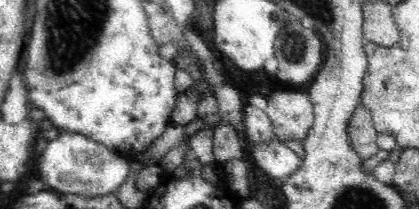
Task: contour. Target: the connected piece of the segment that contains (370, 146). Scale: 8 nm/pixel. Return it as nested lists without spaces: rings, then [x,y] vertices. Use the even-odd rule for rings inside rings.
[[[360,103],[358,109],[348,119],[348,141],[350,141],[352,149],[360,157],[370,159],[380,151],[380,147],[376,143],[378,137],[380,137],[380,133],[374,127],[372,113],[368,109],[364,109]]]

